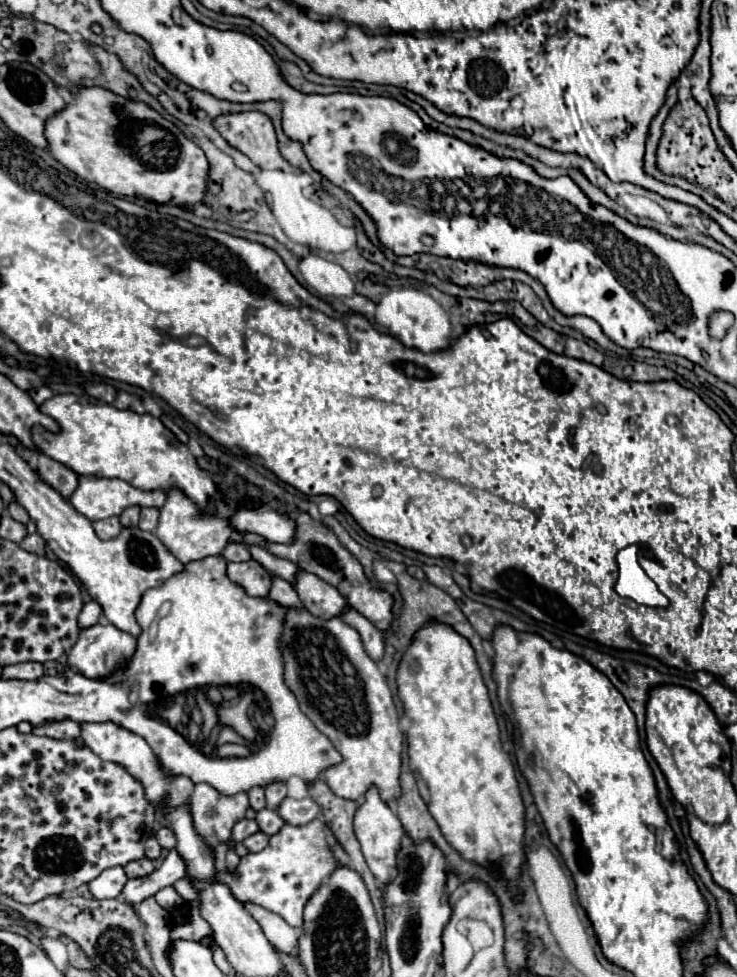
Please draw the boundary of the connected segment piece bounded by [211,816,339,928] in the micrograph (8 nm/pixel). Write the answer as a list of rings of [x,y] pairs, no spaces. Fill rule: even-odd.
[[[319,816],[309,822],[309,826],[285,824],[281,834],[271,836],[265,850],[241,858],[237,872],[215,872],[211,882],[229,886],[237,902],[263,906],[265,910],[279,914],[289,926],[301,928],[305,904],[337,866],[339,860],[335,856],[335,838],[327,828],[325,818]]]

